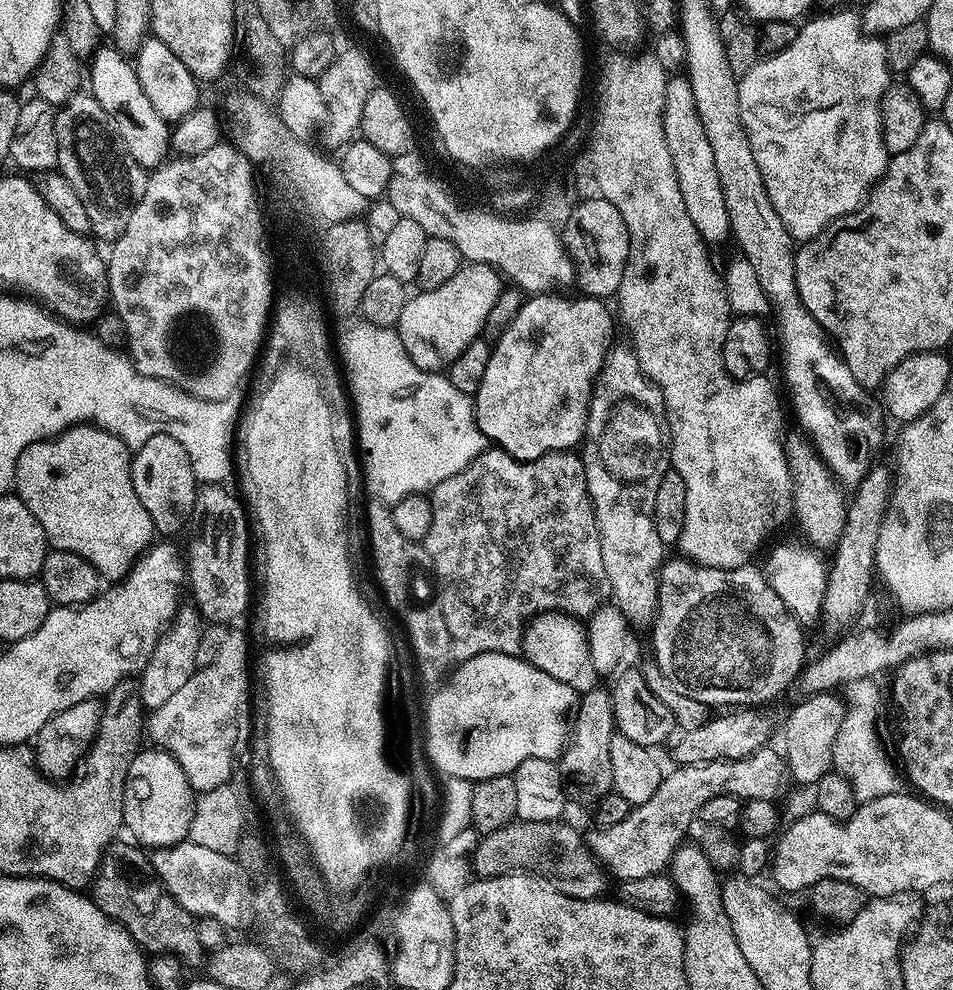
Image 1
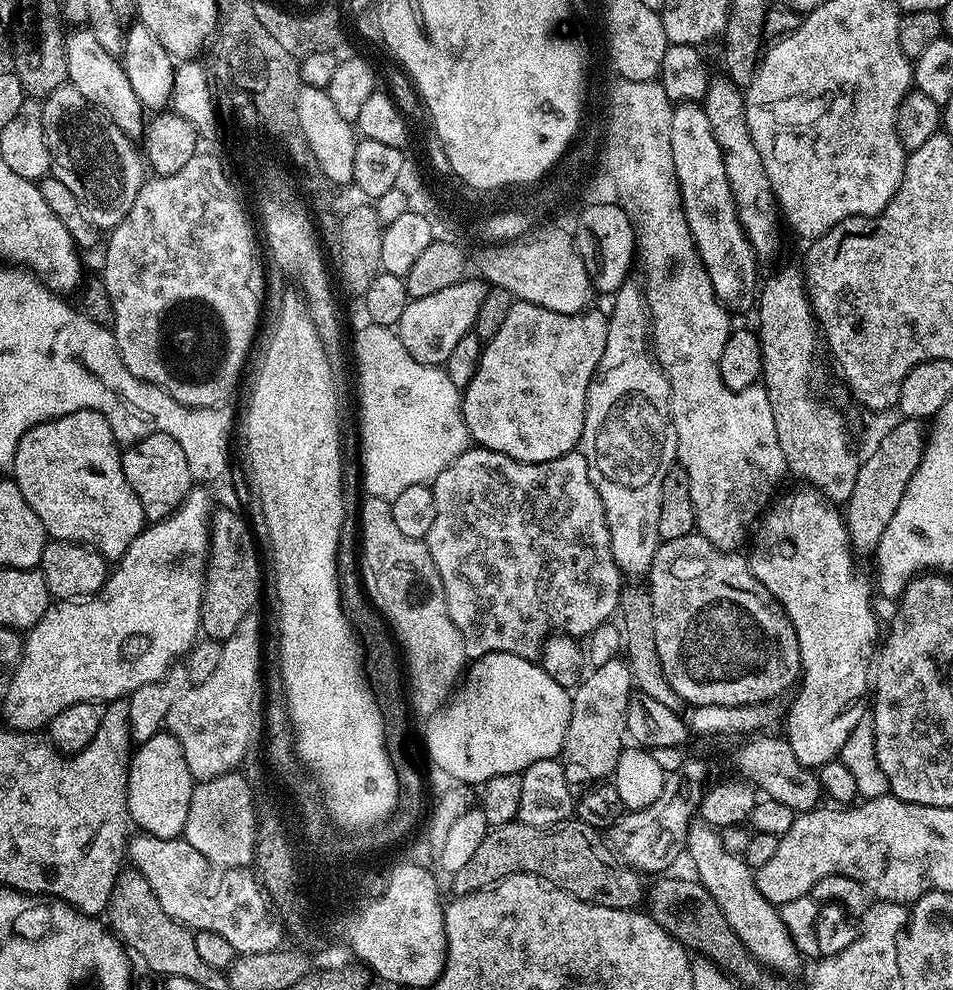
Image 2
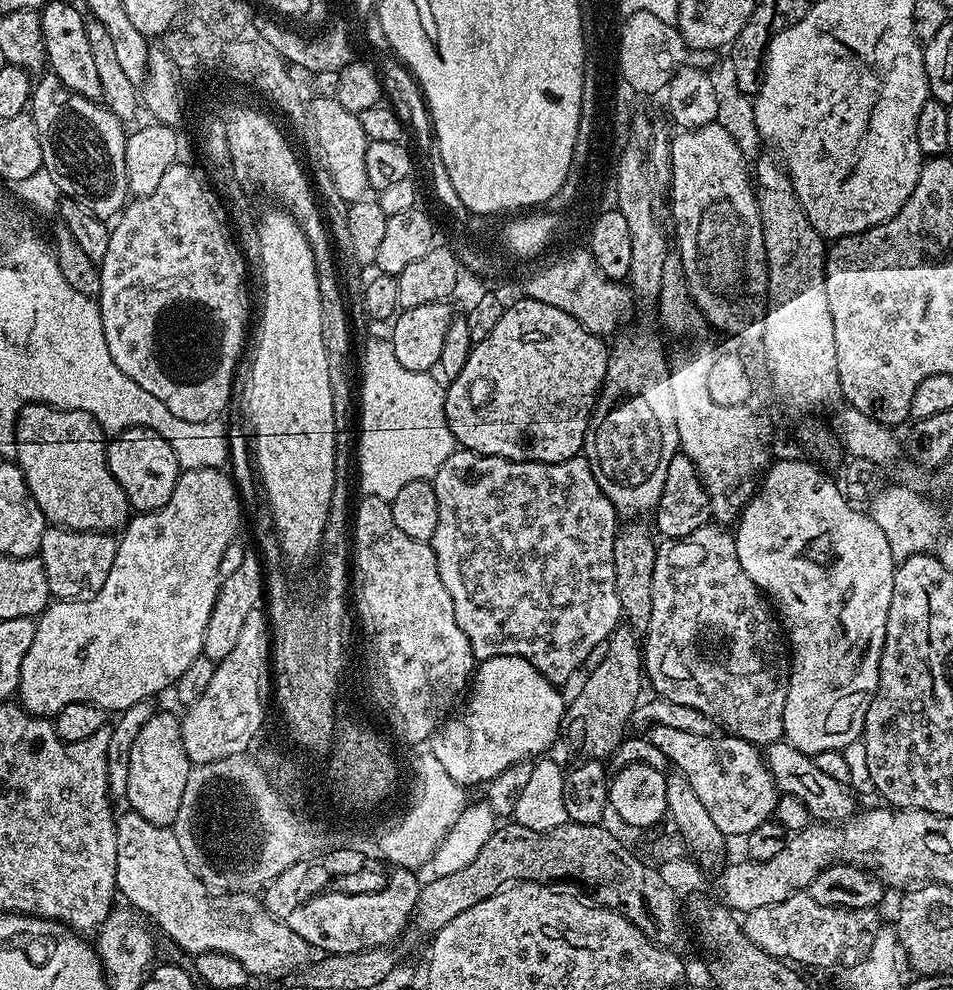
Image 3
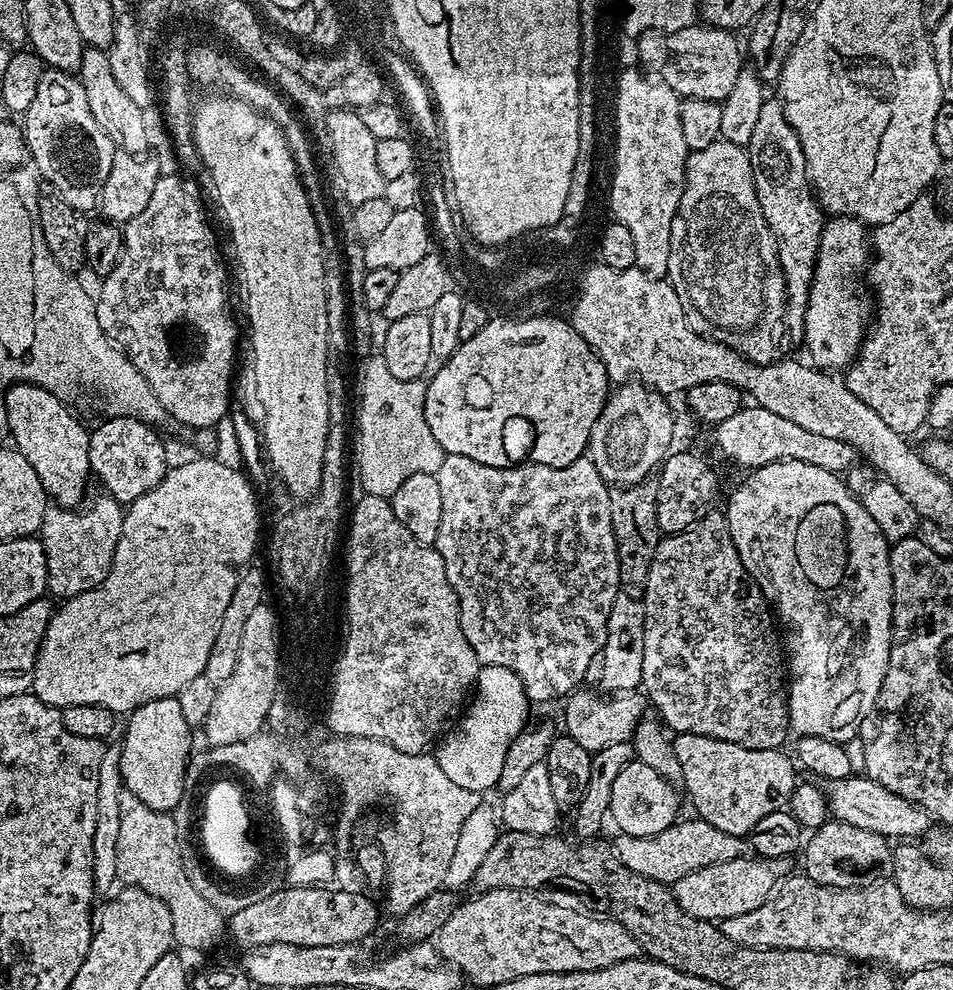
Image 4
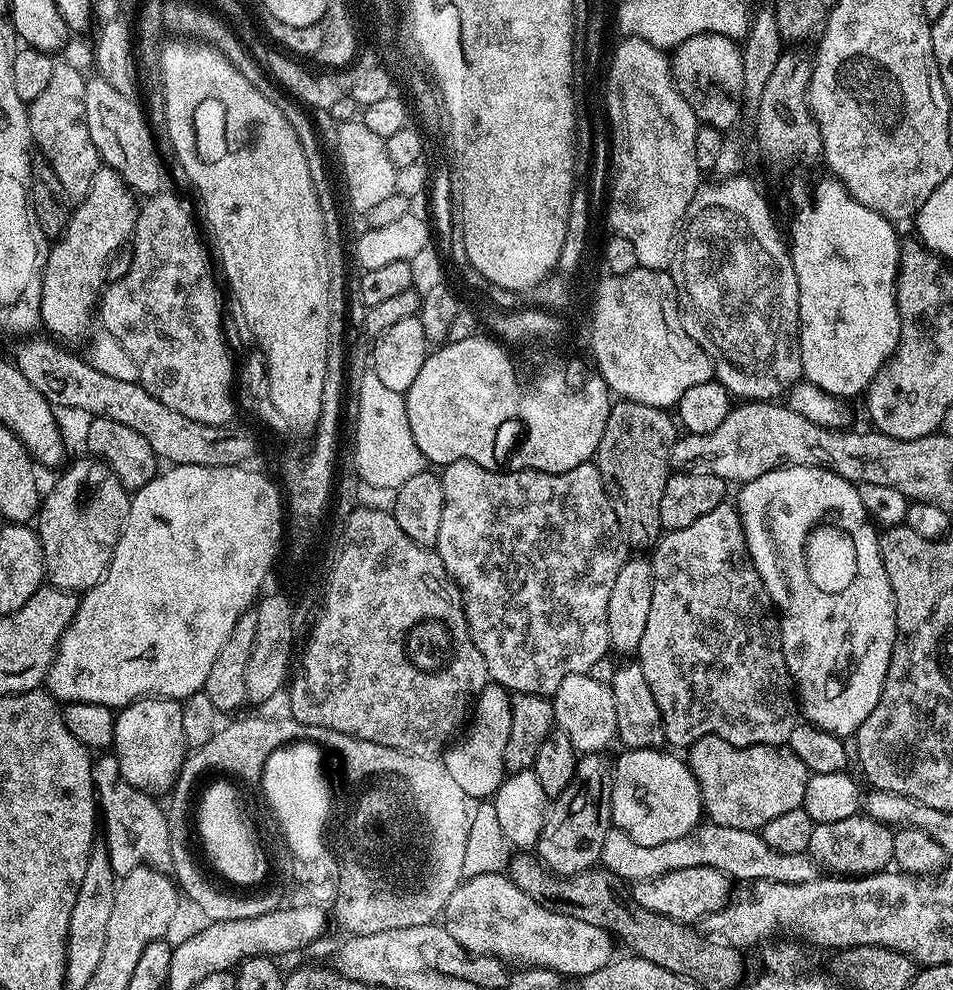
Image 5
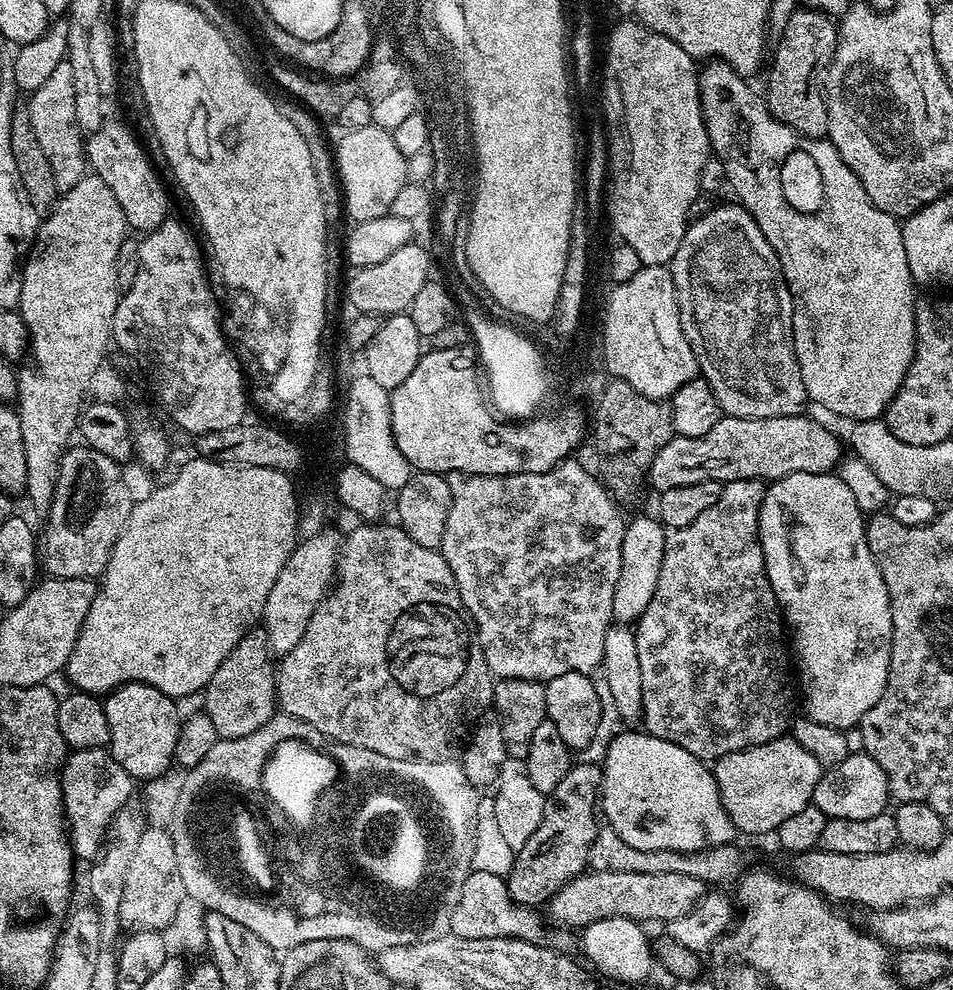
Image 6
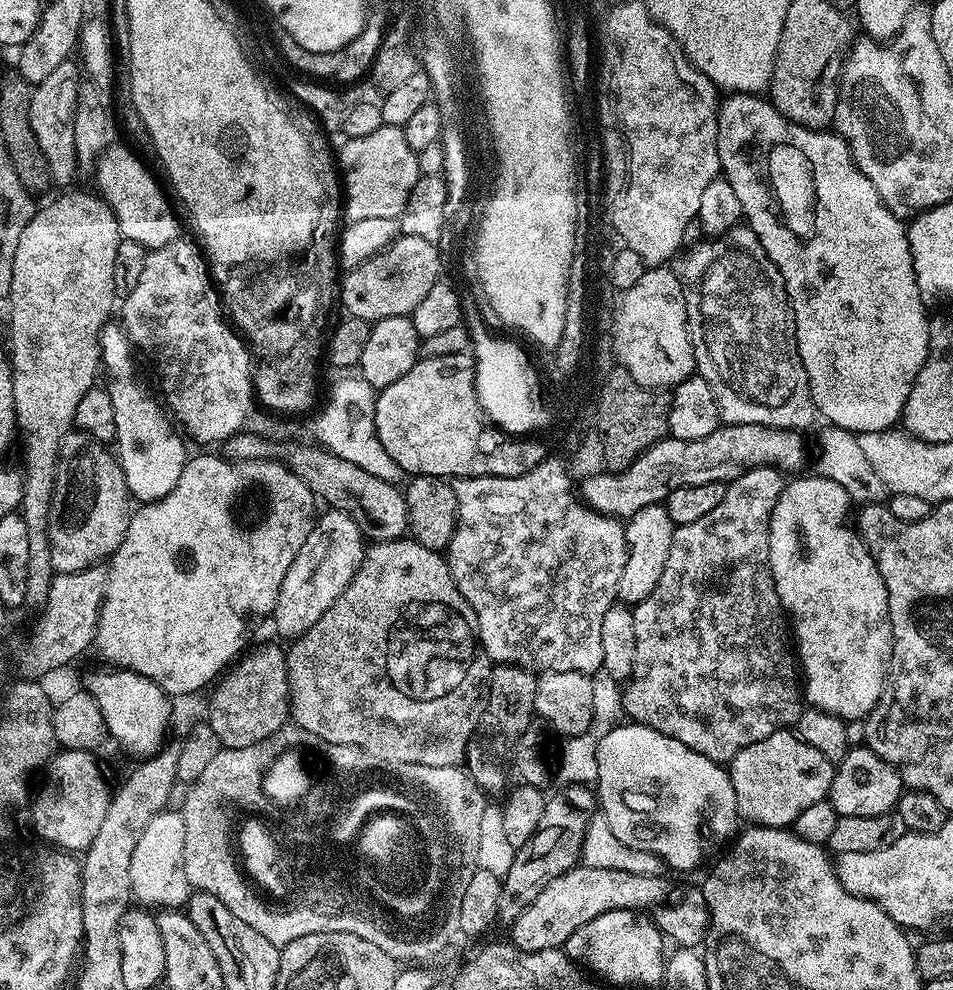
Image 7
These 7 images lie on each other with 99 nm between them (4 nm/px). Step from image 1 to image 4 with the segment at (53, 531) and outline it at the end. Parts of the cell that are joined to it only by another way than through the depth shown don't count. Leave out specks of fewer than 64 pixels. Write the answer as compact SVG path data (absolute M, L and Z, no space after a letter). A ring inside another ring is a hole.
M14 384L2 396L2 407L8 415L8 436L14 447L34 466L38 482L46 490L49 501L61 508L74 508L86 500L84 491L92 476L88 457L89 429L50 390L37 384Z

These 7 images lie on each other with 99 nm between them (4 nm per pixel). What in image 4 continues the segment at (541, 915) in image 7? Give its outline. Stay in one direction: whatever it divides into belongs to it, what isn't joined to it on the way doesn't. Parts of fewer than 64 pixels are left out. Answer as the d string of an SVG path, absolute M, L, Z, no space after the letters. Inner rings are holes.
M745 854L742 858L734 858L734 862L702 866L702 870L686 874L674 885L674 895L678 906L694 918L719 922L738 914L750 914L750 910L758 910L758 906L762 906L793 871L792 863L788 858L765 860Z

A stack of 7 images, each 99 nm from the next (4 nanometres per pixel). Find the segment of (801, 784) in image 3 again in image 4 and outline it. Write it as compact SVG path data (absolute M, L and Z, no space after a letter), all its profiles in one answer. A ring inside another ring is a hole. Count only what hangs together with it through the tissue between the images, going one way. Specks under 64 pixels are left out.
M853 774L844 780L825 780L822 791L831 819L850 822L850 826L858 826L861 830L874 830L874 834L889 838L920 838L934 824L933 817L929 816L927 810L911 804L906 798L886 790L884 786L878 786L878 782L874 782L866 774Z

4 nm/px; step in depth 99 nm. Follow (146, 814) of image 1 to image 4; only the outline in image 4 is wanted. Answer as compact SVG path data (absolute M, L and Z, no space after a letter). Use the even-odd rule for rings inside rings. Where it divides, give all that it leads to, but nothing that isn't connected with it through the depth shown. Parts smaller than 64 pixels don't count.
M174 696L158 698L138 706L127 720L124 740L119 741L120 773L125 789L134 794L138 802L146 802L150 810L171 813L183 796L184 772L194 752L193 729L188 727L186 718L182 718L182 706L178 706Z

